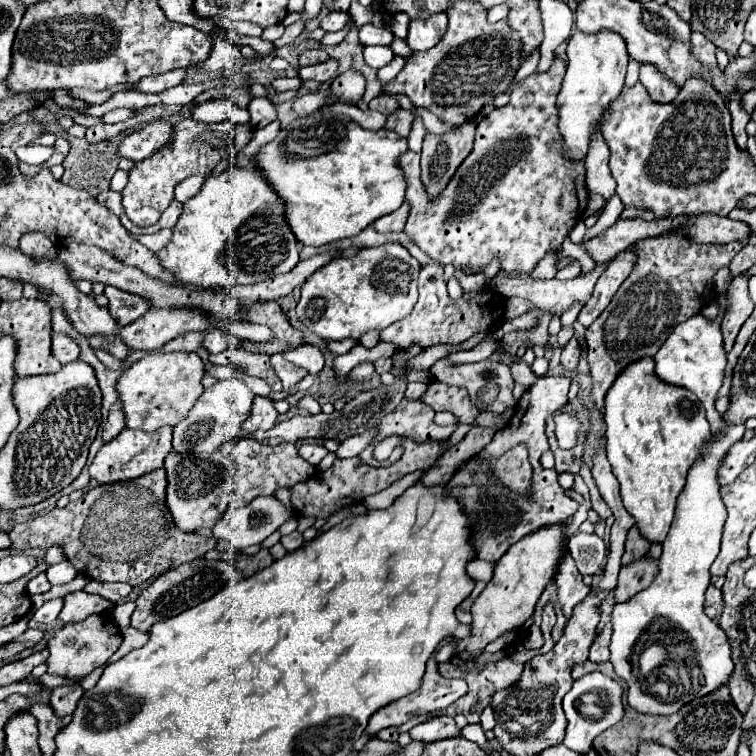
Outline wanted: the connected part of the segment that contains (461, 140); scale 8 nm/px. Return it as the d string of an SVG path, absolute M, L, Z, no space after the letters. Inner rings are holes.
M465 122L463 126L445 136L425 136L421 152L421 182L425 192L429 192L431 200L437 200L439 192L453 178L453 172L457 172L465 156L469 156L469 152L473 150L473 138L473 122Z

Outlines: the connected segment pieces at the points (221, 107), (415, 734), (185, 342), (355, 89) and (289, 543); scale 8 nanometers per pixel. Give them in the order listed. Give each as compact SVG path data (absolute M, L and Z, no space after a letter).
M217 98L207 100L203 104L197 104L191 108L191 118L197 122L233 122L233 124L249 124L249 112L239 108L229 98Z
M437 716L437 718L431 718L429 722L415 726L409 732L409 736L413 740L421 740L423 744L429 744L429 742L461 736L461 730L455 726L455 720L451 716Z
M189 332L177 336L173 342L167 342L161 352L195 352L203 342L203 332Z
M343 72L337 78L333 78L331 88L337 98L343 102L357 104L365 92L365 78L359 72Z
M293 532L293 534L289 534L289 536L281 536L279 542L283 544L283 548L285 548L287 552L295 552L295 550L303 544L303 536L301 536L301 532Z

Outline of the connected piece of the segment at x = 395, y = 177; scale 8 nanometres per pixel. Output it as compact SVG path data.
M315 112L293 120L273 142L265 144L255 156L255 166L265 172L265 180L273 184L273 192L285 200L285 218L297 240L303 246L323 246L339 238L357 236L371 222L403 204L405 178L395 160L405 150L407 140L391 130L365 130L345 118Z

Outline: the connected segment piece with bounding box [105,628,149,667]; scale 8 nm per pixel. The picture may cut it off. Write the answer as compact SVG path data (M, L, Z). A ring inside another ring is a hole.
M127 628L125 632L123 632L123 644L121 644L121 648L107 660L106 666L109 664L113 664L113 662L117 662L117 660L121 660L123 656L127 656L131 650L135 650L135 648L139 648L139 646L143 646L145 642L147 642L147 638L149 638L149 634L147 632L139 632L139 630L135 630L135 628Z

